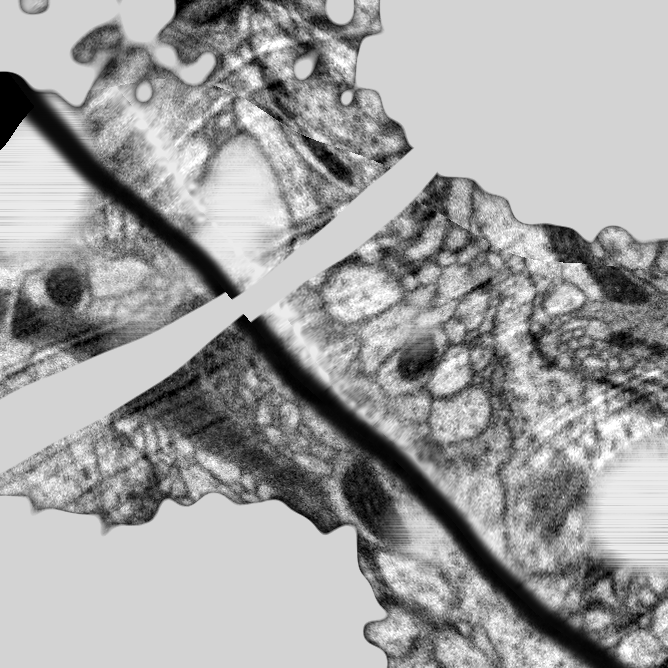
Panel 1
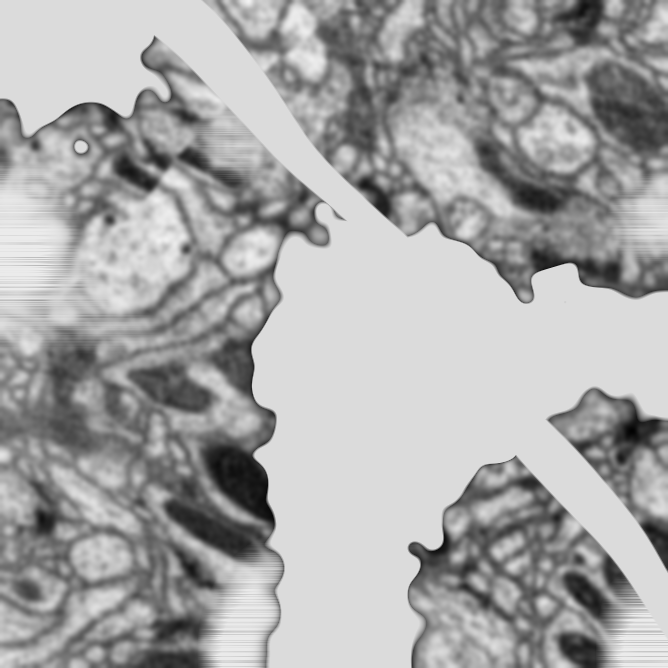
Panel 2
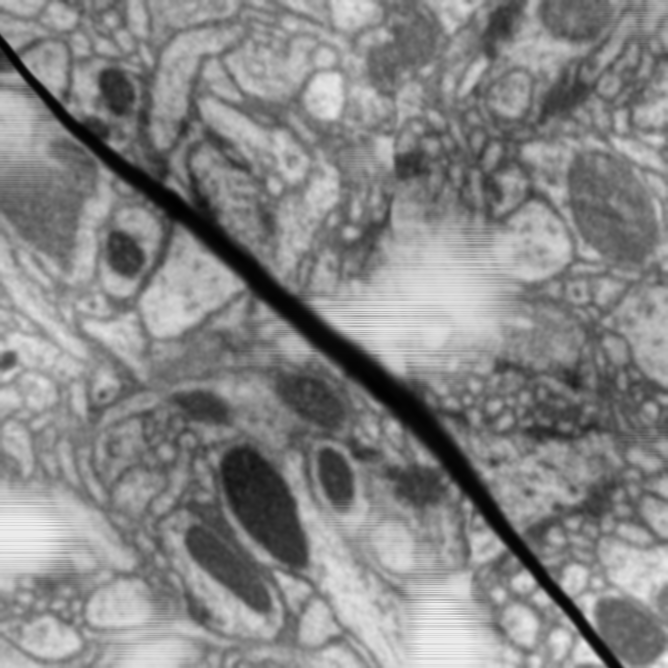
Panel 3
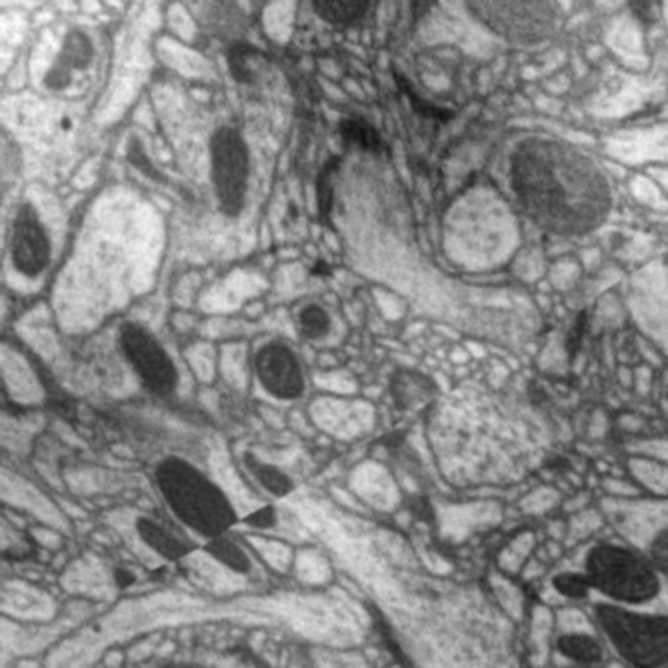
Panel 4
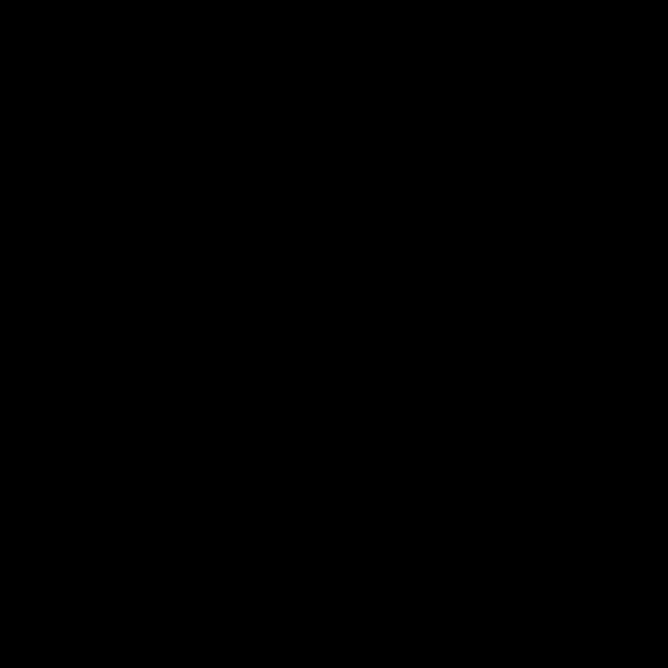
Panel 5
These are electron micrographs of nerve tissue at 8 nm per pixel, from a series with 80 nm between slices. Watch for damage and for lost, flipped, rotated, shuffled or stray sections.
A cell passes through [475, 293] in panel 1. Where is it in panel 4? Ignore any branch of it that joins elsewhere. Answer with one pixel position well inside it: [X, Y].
[325, 326]

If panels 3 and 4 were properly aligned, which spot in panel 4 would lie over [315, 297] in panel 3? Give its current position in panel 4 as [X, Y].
[278, 248]

